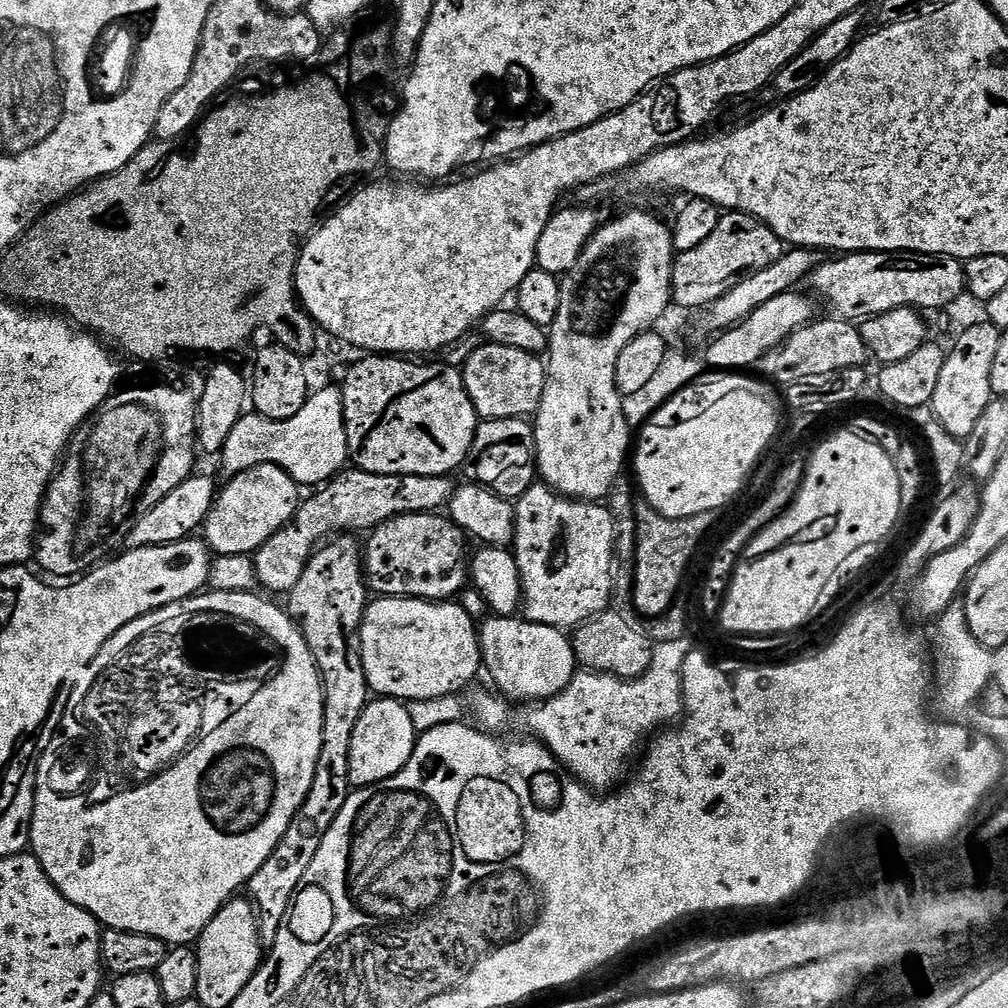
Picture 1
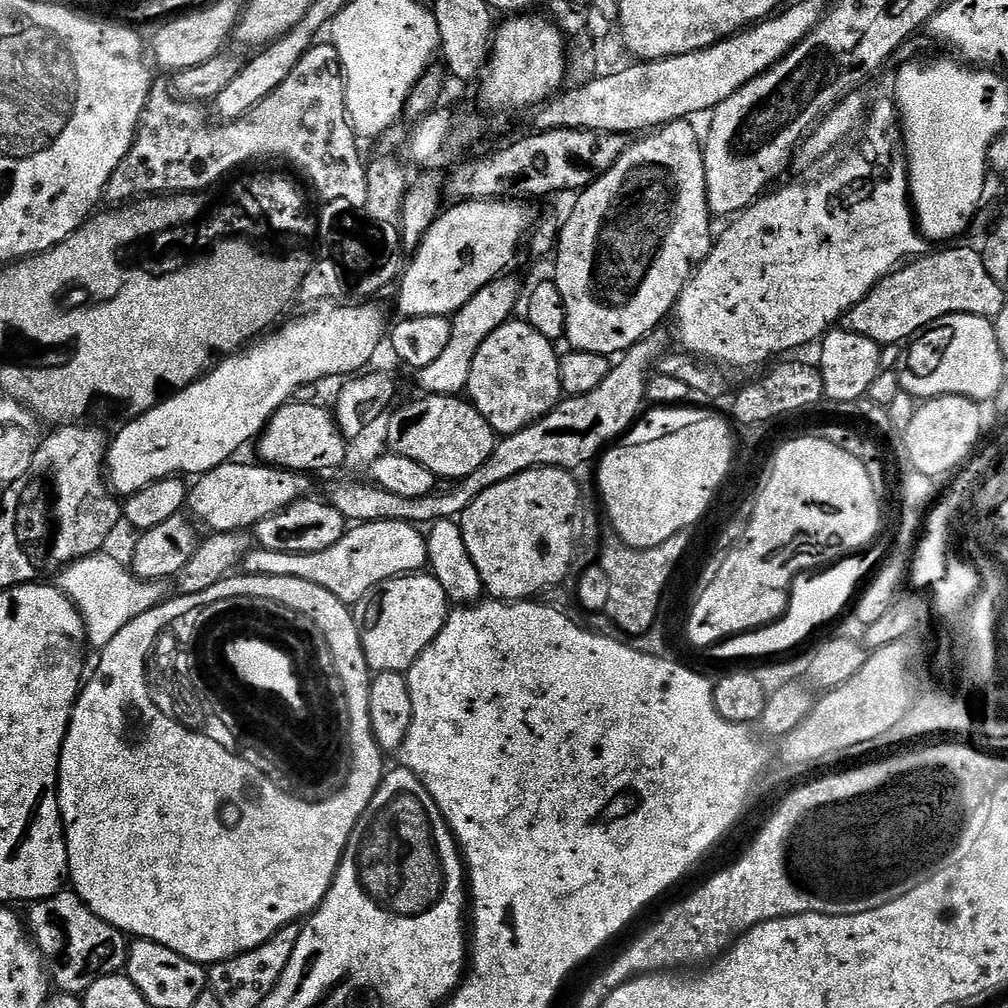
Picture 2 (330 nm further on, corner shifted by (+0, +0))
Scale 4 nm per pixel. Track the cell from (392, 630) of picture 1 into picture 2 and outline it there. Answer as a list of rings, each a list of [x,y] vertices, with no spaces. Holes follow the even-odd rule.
[[[413,574],[398,576],[381,584],[367,597],[363,608],[364,613],[358,616],[362,638],[360,649],[366,652],[366,662],[373,673],[407,673],[422,650],[438,638],[442,626],[448,621],[450,603],[434,575]]]

